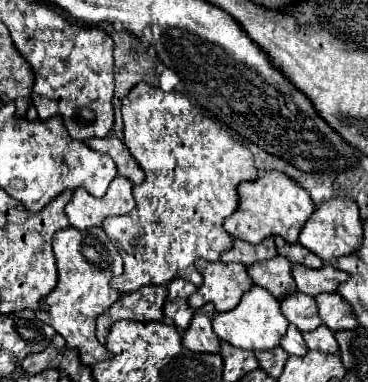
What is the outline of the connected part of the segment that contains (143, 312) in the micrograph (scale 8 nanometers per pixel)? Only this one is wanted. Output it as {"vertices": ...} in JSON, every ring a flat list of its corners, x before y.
{"vertices":[[146,286,138,292,122,294,102,316,96,320,96,336,100,344,106,344,110,326,116,320,134,322,156,322,164,318,162,306,166,300,166,286]]}

